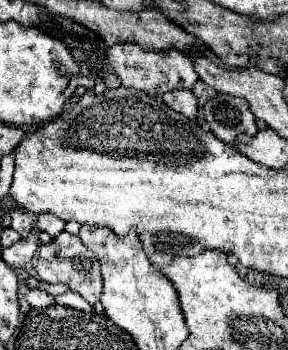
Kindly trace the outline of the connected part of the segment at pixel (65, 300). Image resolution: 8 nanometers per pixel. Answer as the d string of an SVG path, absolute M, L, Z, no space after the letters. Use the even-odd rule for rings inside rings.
M68 291L62 295L52 296L52 298L57 305L97 314L94 307L89 305L78 293Z

